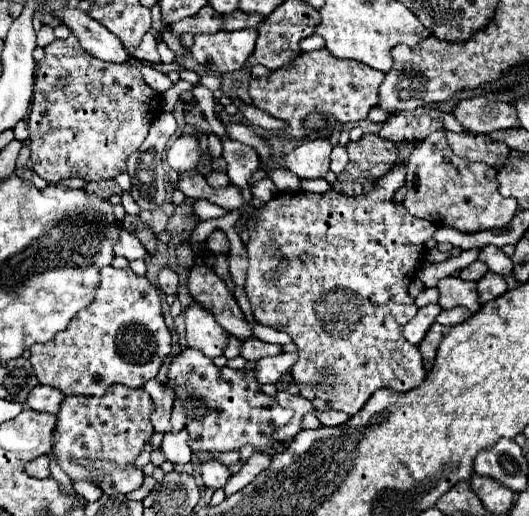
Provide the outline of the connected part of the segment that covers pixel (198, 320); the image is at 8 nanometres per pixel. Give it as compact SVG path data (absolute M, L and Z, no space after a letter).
M193 303L185 311L185 325L187 325L187 345L191 349L201 351L209 359L223 355L227 331L199 303Z

